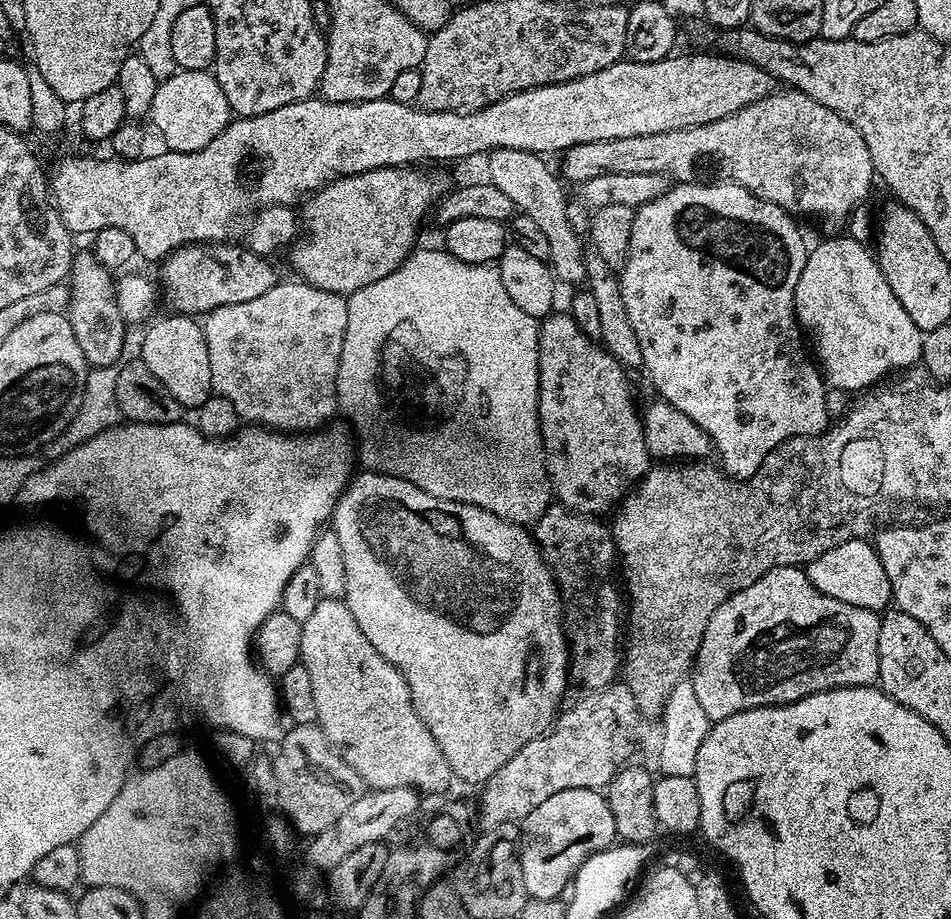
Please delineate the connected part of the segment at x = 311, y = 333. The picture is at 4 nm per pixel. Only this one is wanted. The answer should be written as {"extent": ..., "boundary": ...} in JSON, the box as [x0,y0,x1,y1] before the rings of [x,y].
{"extent":[202,282,348,430],"boundary":[[[278,282],[270,290],[266,290],[266,294],[258,294],[258,298],[250,298],[250,302],[234,302],[233,304],[226,304],[224,306],[218,306],[213,312],[207,313],[203,317],[202,327],[204,330],[204,337],[206,338],[206,350],[210,350],[210,374],[212,375],[212,386],[213,389],[219,395],[226,396],[232,400],[234,404],[234,410],[237,412],[240,418],[243,418],[248,422],[255,422],[260,426],[271,426],[276,430],[304,430],[309,426],[316,426],[319,420],[324,420],[332,412],[332,403],[337,403],[338,397],[336,394],[336,375],[338,374],[338,362],[340,361],[340,355],[342,354],[342,338],[346,334],[346,314],[348,313],[348,301],[341,293],[338,292],[327,292],[321,288],[315,288],[314,285],[307,282],[296,282],[300,284],[284,284],[284,282]]]}

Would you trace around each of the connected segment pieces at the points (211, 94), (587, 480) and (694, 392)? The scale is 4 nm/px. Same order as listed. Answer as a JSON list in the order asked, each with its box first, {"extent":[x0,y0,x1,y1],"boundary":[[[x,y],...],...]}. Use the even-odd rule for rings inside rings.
[{"extent":[150,70,230,152],"boundary":[[[177,70],[170,78],[159,81],[151,107],[150,121],[160,131],[167,147],[173,152],[197,152],[209,144],[230,122],[230,109],[226,94],[211,71],[186,72]]]},{"extent":[538,311,650,514],"boundary":[[[553,311],[539,321],[540,326],[540,393],[538,394],[538,414],[540,415],[540,436],[544,439],[544,465],[548,468],[548,482],[552,485],[555,499],[573,514],[588,514],[584,512],[604,512],[615,509],[620,501],[628,495],[630,489],[639,484],[640,479],[648,473],[650,455],[648,453],[648,438],[641,409],[636,409],[636,396],[632,393],[632,384],[628,381],[629,373],[623,364],[619,364],[603,343],[594,341],[578,326],[578,322],[567,311]]]},{"extent":[619,182,830,480],"boundary":[[[735,182],[696,183],[677,183],[652,201],[635,209],[634,230],[630,230],[628,261],[619,273],[622,302],[626,302],[626,314],[630,314],[630,326],[634,326],[634,334],[638,334],[638,342],[642,346],[643,371],[648,372],[653,386],[660,391],[659,399],[682,410],[686,418],[690,418],[701,428],[711,440],[715,455],[720,455],[719,467],[727,475],[737,480],[749,480],[760,471],[764,459],[775,448],[780,447],[780,443],[784,440],[790,439],[791,436],[819,436],[830,424],[826,408],[828,392],[826,381],[817,361],[810,352],[808,357],[808,352],[804,349],[805,337],[796,319],[794,306],[794,290],[798,286],[798,274],[802,274],[802,266],[806,266],[810,248],[809,245],[804,245],[804,236],[796,229],[795,222],[788,217],[791,215],[778,205],[758,198]]]}]

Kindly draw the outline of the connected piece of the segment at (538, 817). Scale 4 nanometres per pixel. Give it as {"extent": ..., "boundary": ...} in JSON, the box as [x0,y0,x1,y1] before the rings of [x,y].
{"extent":[522,790,616,900],"boundary":[[[562,790],[562,794],[546,798],[522,824],[522,863],[529,897],[534,900],[563,897],[583,863],[596,852],[613,847],[616,839],[614,814],[603,791]]]}

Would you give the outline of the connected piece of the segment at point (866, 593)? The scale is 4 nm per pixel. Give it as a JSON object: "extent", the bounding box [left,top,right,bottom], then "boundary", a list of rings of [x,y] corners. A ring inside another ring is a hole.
{"extent":[806,539,893,614],"boundary":[[[860,539],[846,540],[834,546],[834,550],[826,550],[826,554],[822,554],[817,560],[807,565],[806,571],[810,580],[814,582],[814,586],[822,590],[822,594],[830,594],[830,598],[838,598],[838,602],[850,602],[850,606],[862,606],[862,610],[880,614],[893,603],[890,578],[886,578],[886,566],[882,566],[875,547],[869,541],[867,544]]]}

